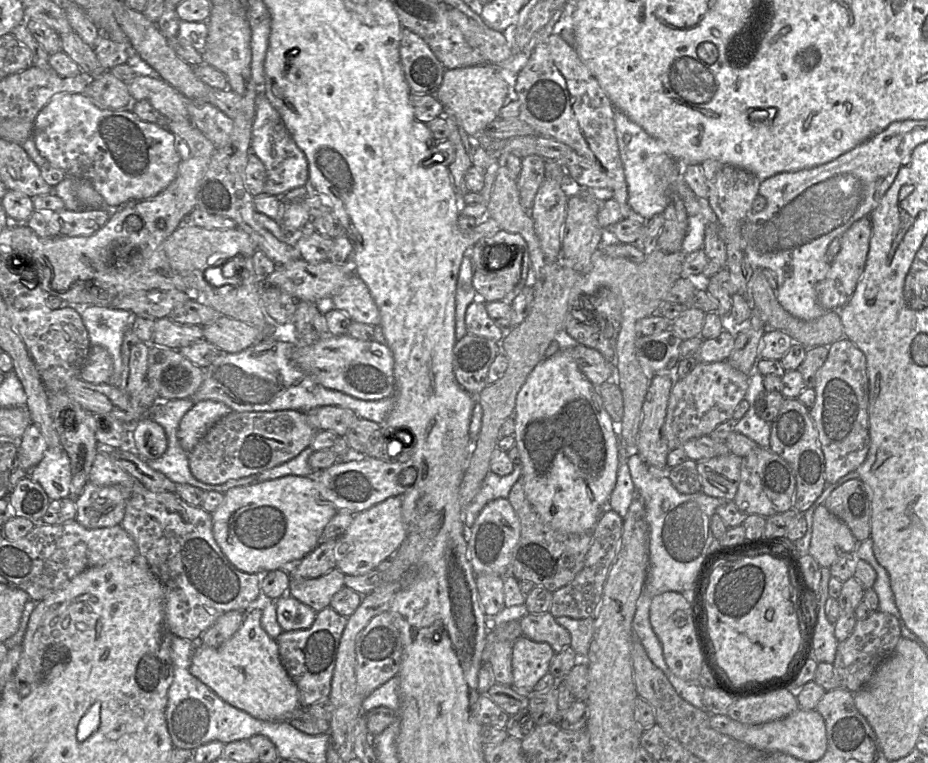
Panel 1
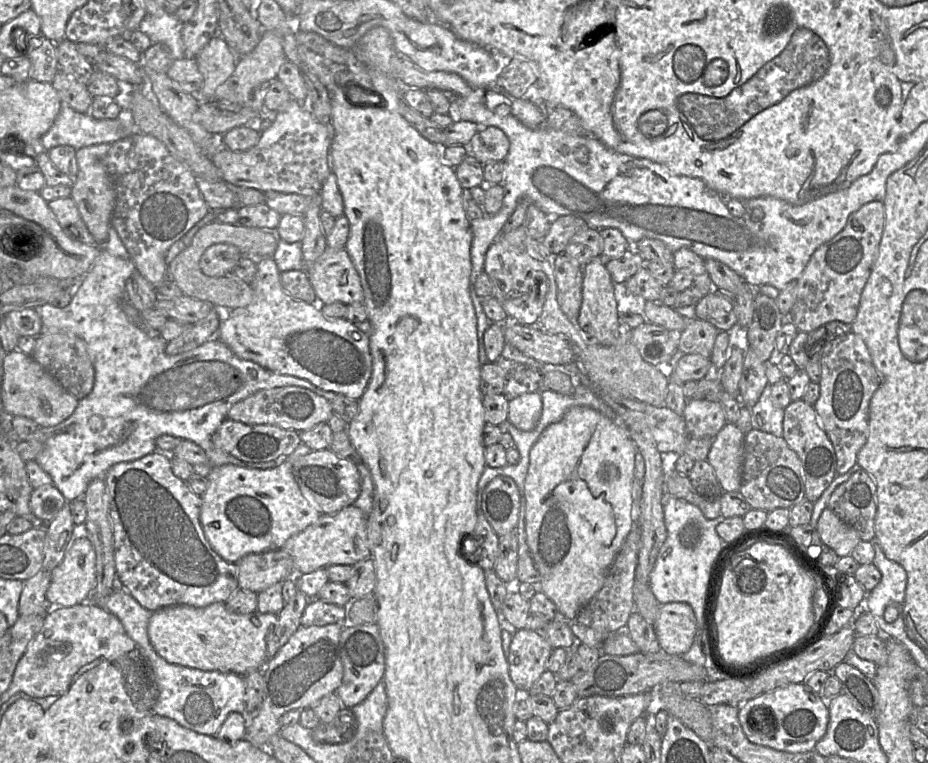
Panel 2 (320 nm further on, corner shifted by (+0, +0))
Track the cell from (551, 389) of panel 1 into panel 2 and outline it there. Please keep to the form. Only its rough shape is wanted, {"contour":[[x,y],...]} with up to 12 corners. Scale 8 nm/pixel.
{"contour":[[575,406],[530,450],[539,590],[575,621],[632,529],[636,449]]}

